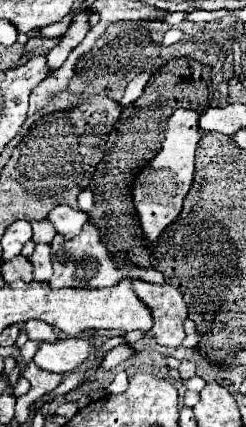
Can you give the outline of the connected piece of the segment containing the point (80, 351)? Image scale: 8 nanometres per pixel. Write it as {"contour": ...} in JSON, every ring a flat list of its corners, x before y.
{"contour":[[68,338,58,342,44,342,34,356,38,368,48,372,72,372,82,362,96,354,96,346,82,338]]}

